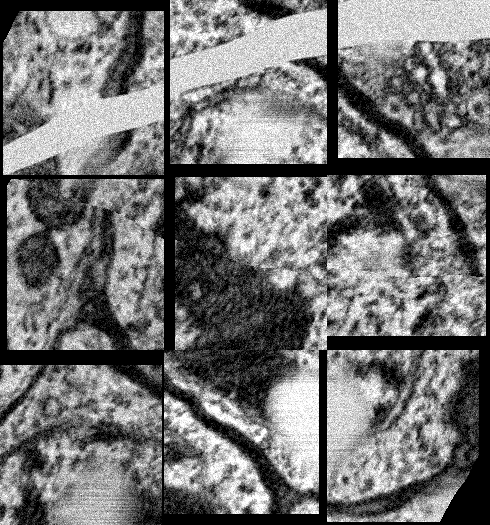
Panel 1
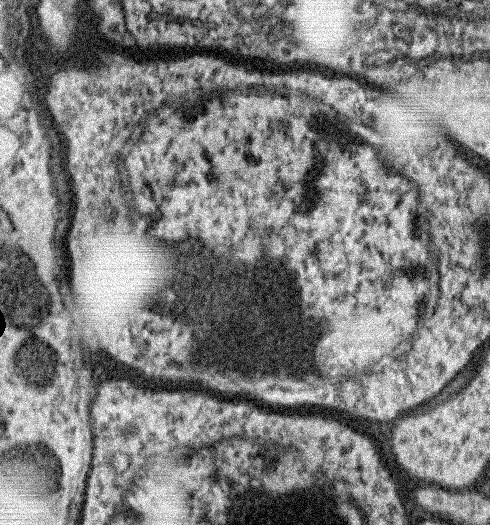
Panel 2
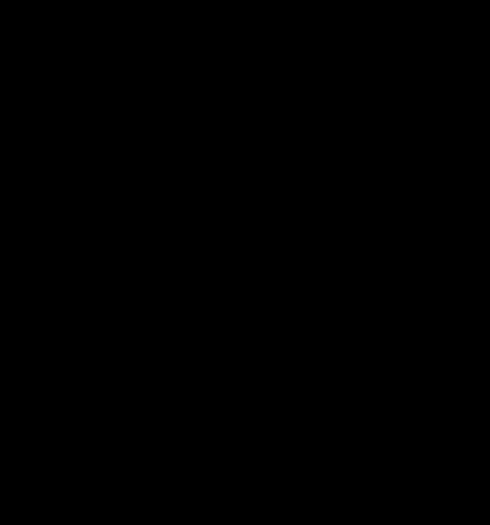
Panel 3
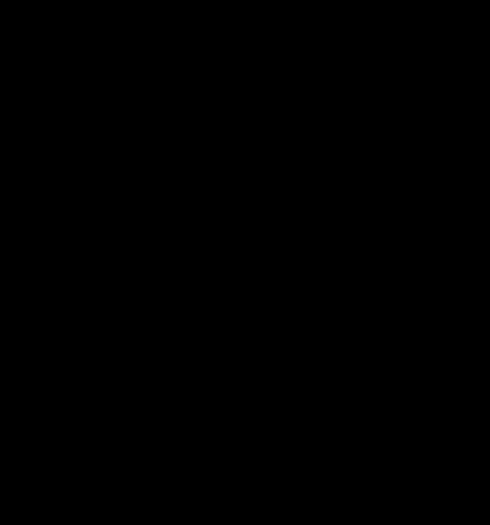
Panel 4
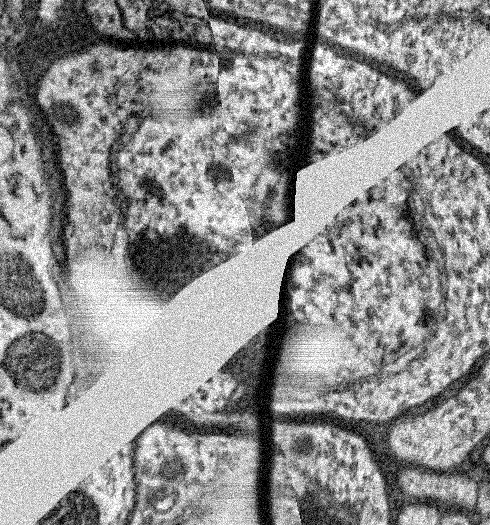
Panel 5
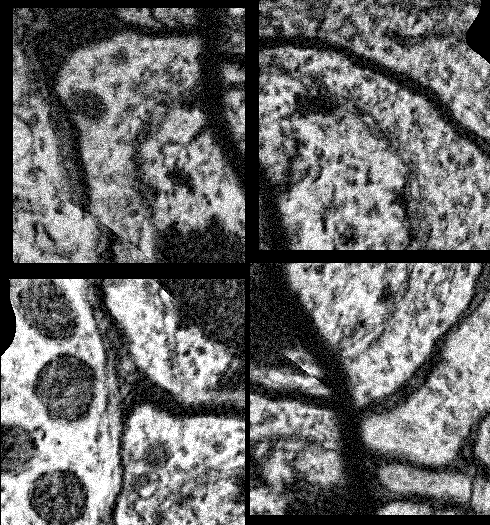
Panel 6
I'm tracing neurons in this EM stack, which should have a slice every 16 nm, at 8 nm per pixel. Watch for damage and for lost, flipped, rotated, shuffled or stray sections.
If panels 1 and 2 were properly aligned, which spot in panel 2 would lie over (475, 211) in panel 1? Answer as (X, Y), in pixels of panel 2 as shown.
(414, 83)

